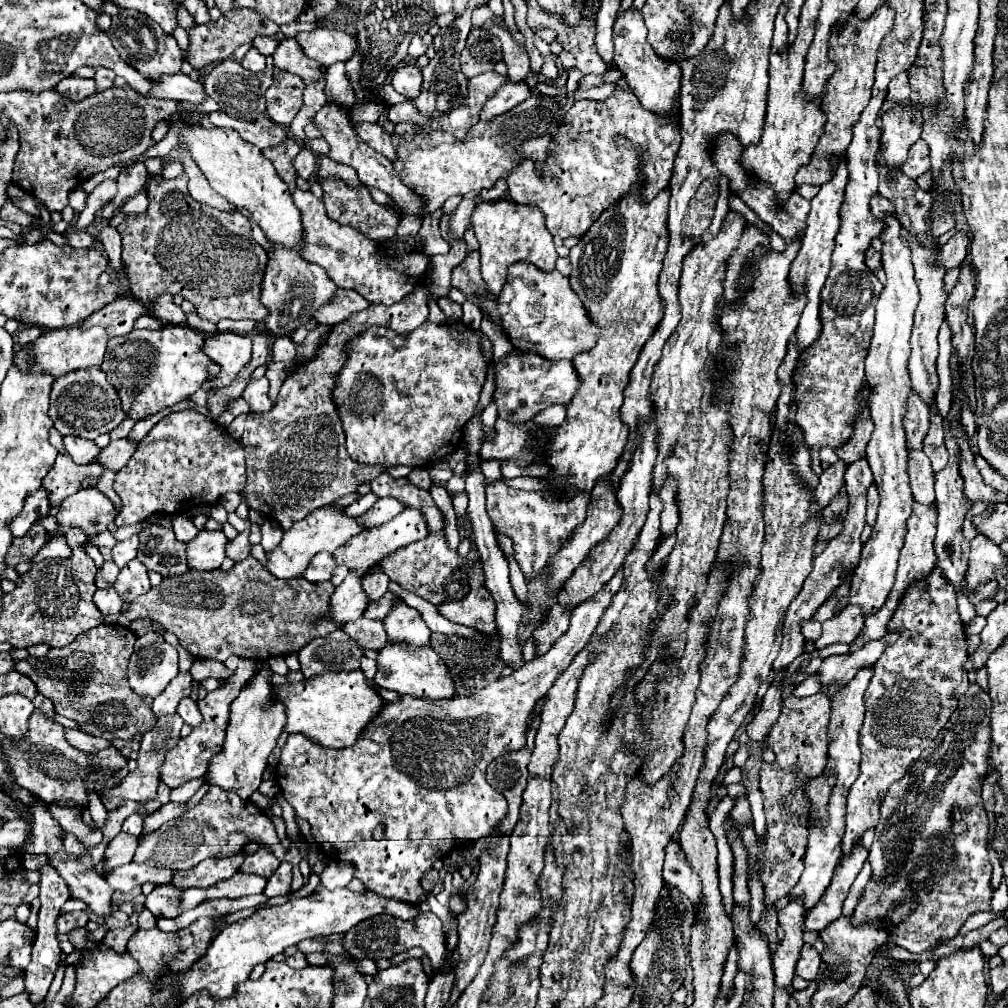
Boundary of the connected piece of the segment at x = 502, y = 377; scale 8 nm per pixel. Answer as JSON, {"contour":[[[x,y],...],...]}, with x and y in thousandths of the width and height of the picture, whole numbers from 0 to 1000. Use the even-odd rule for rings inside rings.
{"contour":[[[510,346],[498,360],[492,360],[492,400],[494,400],[494,414],[518,420],[528,416],[538,406],[550,402],[567,398],[571,392],[571,386],[575,384],[575,372],[571,370],[571,364],[563,356],[546,358],[540,356],[534,350],[516,350]]]}

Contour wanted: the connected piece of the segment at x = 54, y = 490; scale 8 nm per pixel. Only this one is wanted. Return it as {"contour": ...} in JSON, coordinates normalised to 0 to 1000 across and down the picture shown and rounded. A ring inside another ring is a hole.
{"contour":[[[58,449],[56,459],[44,473],[42,481],[50,487],[50,501],[58,501],[63,497],[63,493],[69,493],[71,489],[79,487],[79,481],[87,473],[99,473],[103,465],[99,465],[97,459],[87,459],[87,461],[75,461],[67,451]]]}

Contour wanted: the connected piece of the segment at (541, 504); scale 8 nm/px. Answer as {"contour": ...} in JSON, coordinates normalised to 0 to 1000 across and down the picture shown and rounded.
{"contour":[[[498,475],[482,481],[482,505],[488,521],[494,529],[508,533],[510,553],[524,578],[538,570],[560,537],[563,537],[569,525],[581,517],[583,501],[585,489],[571,489],[567,495],[562,495],[556,487],[514,487],[504,483]]]}

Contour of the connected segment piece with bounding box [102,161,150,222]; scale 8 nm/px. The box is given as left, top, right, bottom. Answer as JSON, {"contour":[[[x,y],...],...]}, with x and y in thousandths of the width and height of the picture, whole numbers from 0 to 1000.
{"contour":[[[135,160],[135,162],[129,164],[129,166],[123,166],[123,168],[119,170],[117,178],[115,178],[115,182],[117,182],[117,191],[115,191],[115,195],[105,203],[106,205],[102,207],[102,219],[107,220],[112,215],[114,205],[119,205],[125,197],[129,197],[129,195],[133,195],[137,189],[141,189],[141,188],[145,186],[147,178],[149,178],[149,174],[147,174],[147,168],[145,168],[145,164],[143,164],[141,160]]]}

